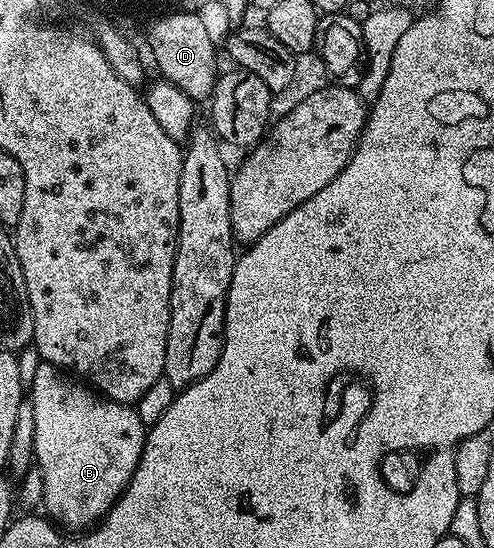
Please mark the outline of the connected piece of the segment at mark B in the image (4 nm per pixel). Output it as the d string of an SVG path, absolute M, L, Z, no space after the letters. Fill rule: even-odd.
M41 361L36 368L35 379L27 387L27 400L35 407L35 465L43 475L43 499L41 500L44 512L50 521L58 526L70 525L70 530L85 531L97 524L102 517L109 514L113 504L121 497L121 492L127 487L127 483L135 475L135 467L139 467L139 459L143 455L145 446L146 425L139 419L136 408L133 405L124 405L122 401L111 401L108 397L86 387L80 380L74 379L68 372L62 371L50 361Z

